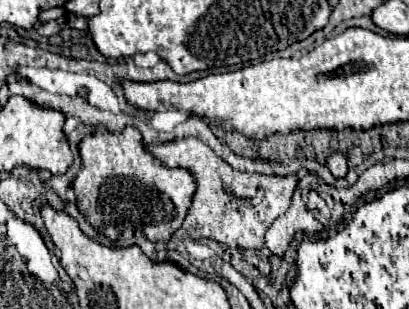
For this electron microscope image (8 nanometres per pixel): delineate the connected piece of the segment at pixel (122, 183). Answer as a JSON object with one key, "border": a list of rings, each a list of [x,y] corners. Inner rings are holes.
{"border":[[[124,127],[120,133],[92,133],[78,145],[82,169],[74,179],[76,201],[80,213],[92,227],[108,235],[112,241],[124,231],[142,231],[150,241],[168,241],[188,215],[196,181],[188,169],[166,167],[148,153],[144,139],[136,127]]]}

